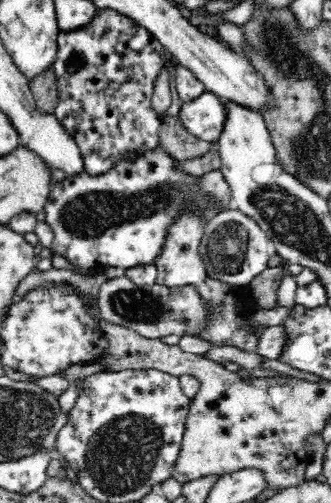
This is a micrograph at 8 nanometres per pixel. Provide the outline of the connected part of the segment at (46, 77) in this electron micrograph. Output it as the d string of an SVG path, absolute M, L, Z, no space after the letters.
M53 67L47 68L29 80L30 90L41 114L54 115L58 102L58 85L56 82Z

